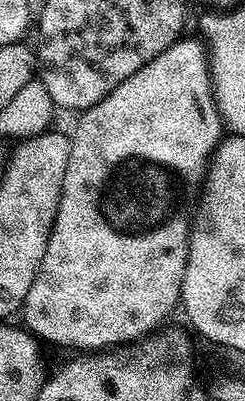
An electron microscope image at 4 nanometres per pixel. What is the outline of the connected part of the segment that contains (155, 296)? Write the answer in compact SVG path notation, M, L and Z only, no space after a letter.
M179 39L176 43L172 43L172 47L160 51L156 59L144 63L140 71L128 75L128 79L124 79L120 87L113 89L107 97L100 99L100 103L96 103L81 114L82 122L75 127L74 133L72 132L68 151L68 171L64 171L64 187L48 239L48 251L44 251L40 271L20 310L20 317L26 320L27 327L36 336L43 337L43 339L38 338L43 342L51 341L52 344L63 345L66 349L78 349L74 351L106 351L111 347L121 347L141 341L143 337L155 332L163 324L161 321L173 309L179 308L190 242L192 202L204 180L208 160L224 136L222 117L218 114L218 105L214 102L214 92L210 88L210 68L203 42L198 39L186 40Z

